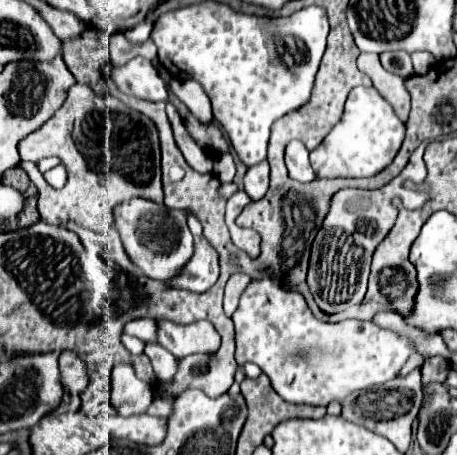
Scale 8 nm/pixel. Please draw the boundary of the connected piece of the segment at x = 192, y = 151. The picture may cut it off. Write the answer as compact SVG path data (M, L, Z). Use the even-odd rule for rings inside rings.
M167 103L167 115L169 115L169 121L171 121L171 127L173 127L173 133L175 133L175 141L177 141L177 147L181 149L185 161L195 169L195 171L205 174L212 173L213 171L213 158L210 157L205 150L195 145L195 141L191 139L191 135L187 133L177 109Z

